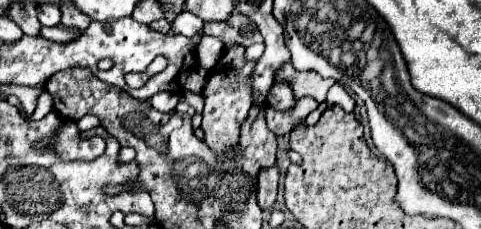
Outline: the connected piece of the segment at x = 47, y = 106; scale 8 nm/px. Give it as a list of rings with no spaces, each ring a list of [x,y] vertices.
[[[44,91],[39,97],[37,108],[32,114],[30,120],[40,120],[52,109],[53,98],[47,91]]]

